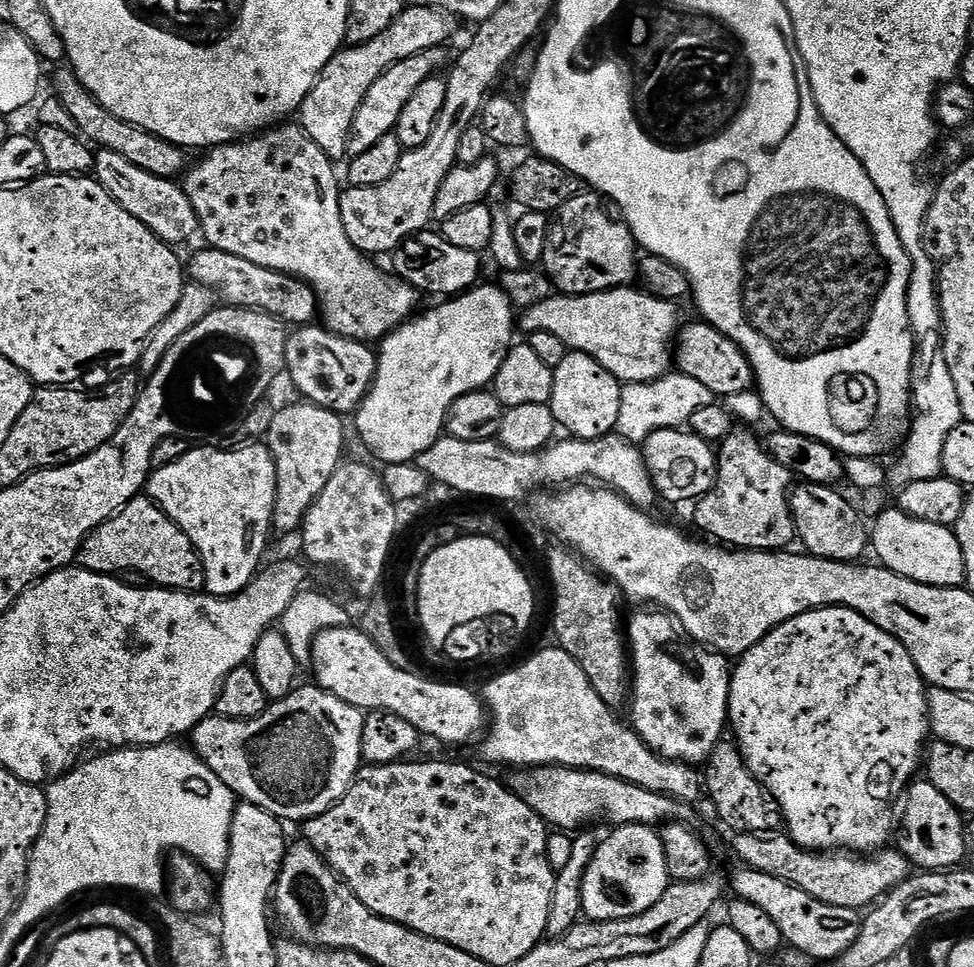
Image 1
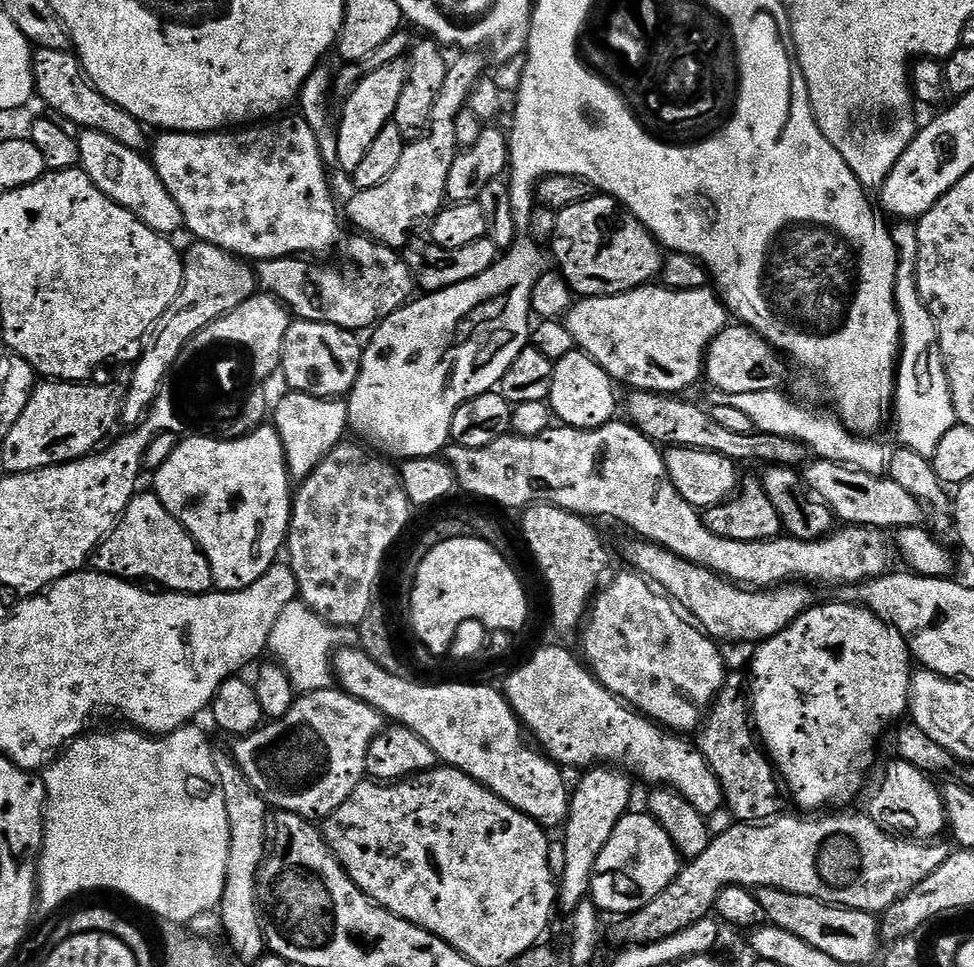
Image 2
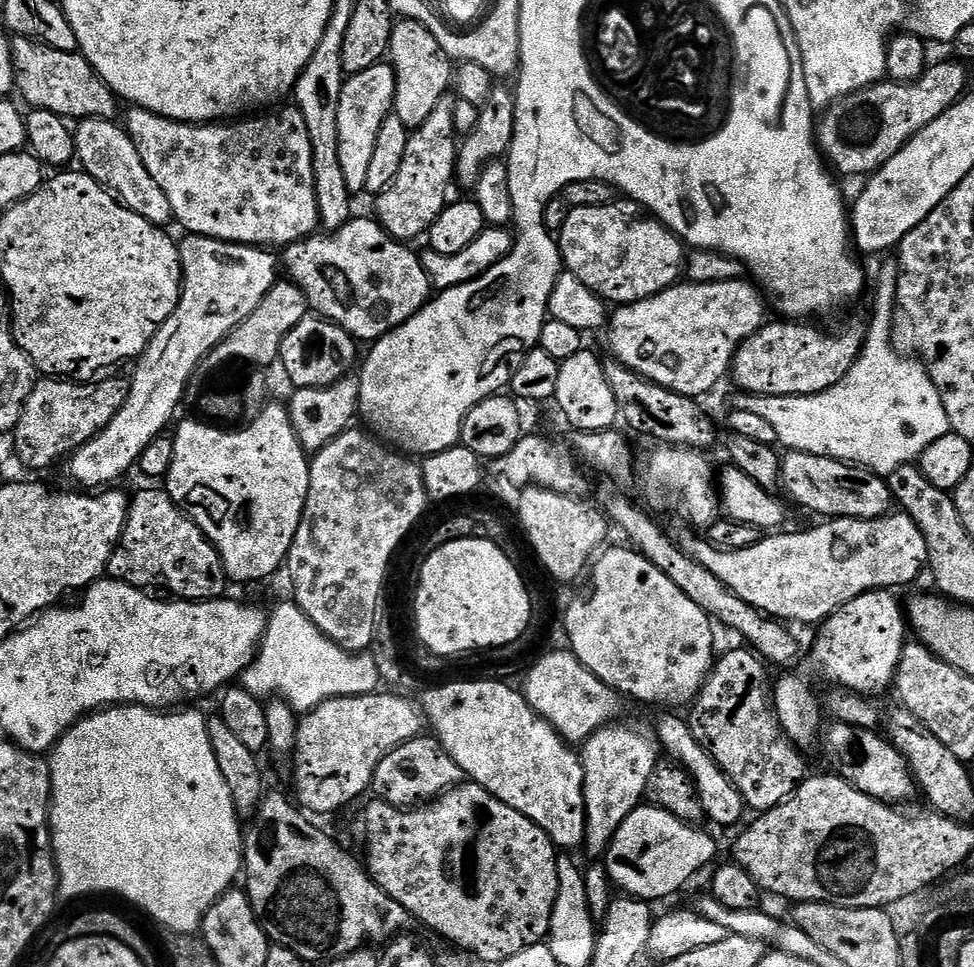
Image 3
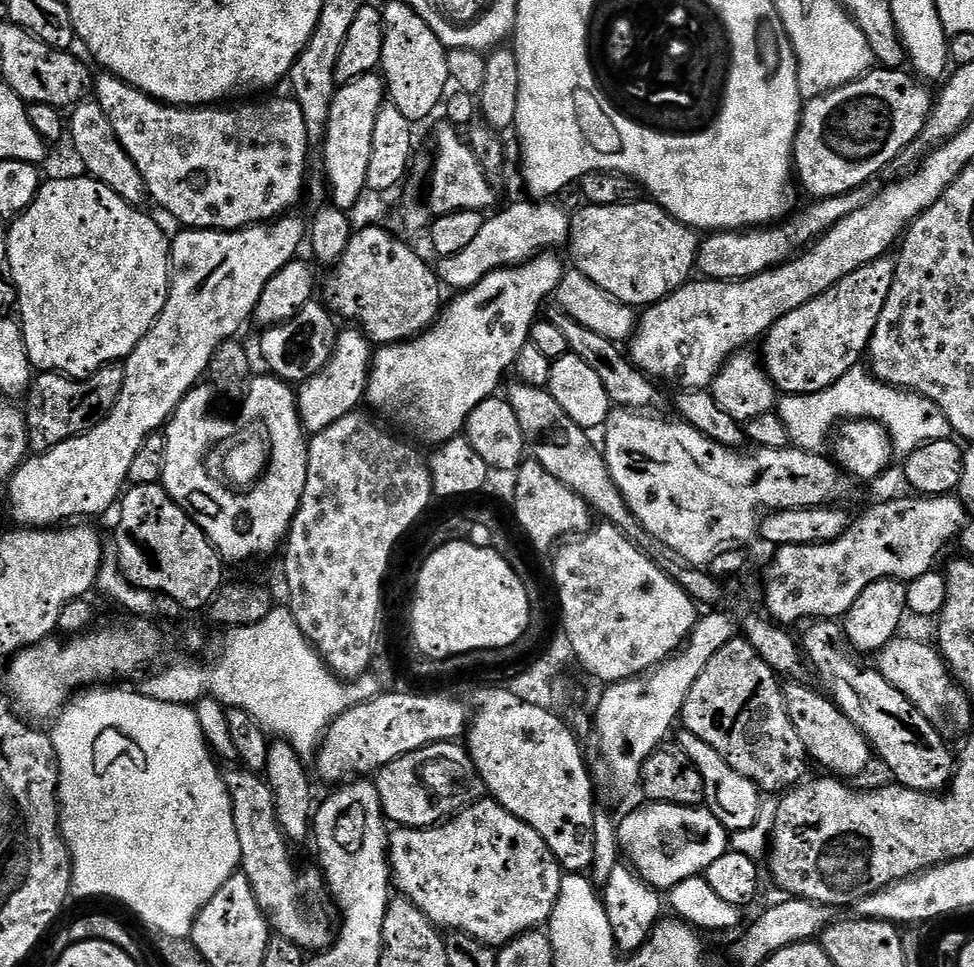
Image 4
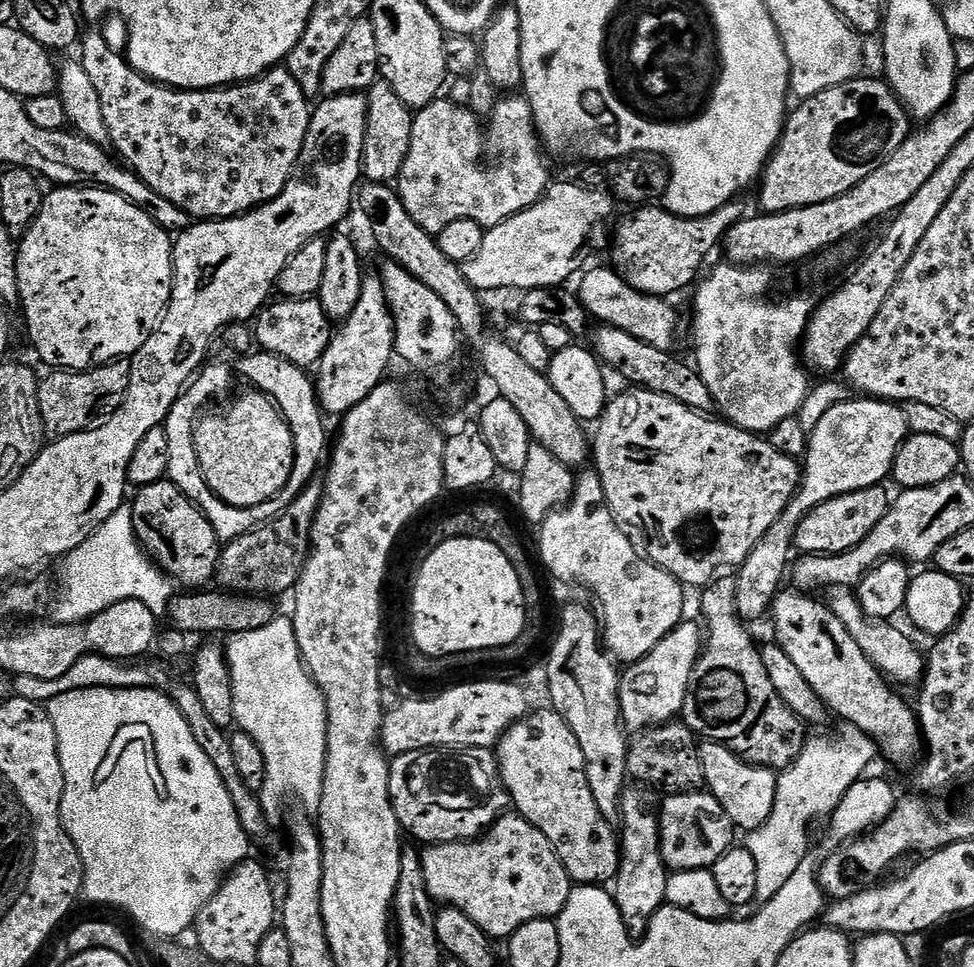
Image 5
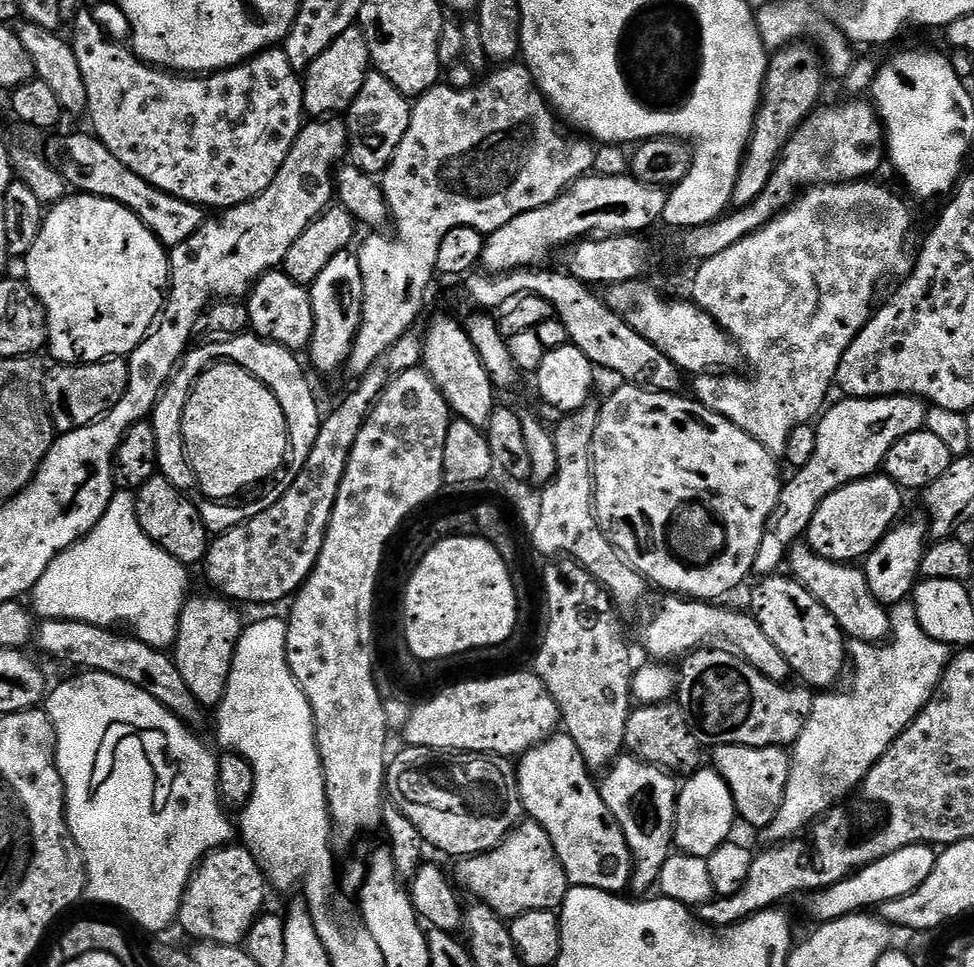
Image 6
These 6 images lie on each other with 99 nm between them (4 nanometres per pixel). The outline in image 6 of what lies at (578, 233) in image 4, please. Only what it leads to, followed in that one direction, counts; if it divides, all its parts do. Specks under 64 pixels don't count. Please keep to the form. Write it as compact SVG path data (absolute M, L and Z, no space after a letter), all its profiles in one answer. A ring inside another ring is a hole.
M808 42L790 43L779 49L768 61L760 110L756 114L756 124L752 127L744 161L740 163L738 182L734 186L731 203L733 209L750 206L754 198L766 190L766 182L770 182L770 174L774 174L776 163L780 161L781 150L788 145L788 139L804 125L805 118L812 115L821 103L826 64L821 53L811 43L804 43Z

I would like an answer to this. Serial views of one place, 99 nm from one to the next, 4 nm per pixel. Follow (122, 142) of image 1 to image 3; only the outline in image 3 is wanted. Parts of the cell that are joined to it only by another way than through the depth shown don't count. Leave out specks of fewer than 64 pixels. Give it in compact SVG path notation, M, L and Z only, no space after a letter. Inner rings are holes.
M12 36L10 43L12 65L16 75L14 88L17 93L20 91L20 96L28 103L29 109L50 110L69 122L90 118L117 119L117 96L108 89L106 82L102 82L102 78L79 51L54 50L45 44L37 44L35 40L25 36Z

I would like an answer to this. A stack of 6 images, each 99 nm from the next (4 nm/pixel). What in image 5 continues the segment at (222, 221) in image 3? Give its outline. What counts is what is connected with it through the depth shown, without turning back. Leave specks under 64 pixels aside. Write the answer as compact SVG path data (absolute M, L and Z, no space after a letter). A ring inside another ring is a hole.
M85 31L82 36L83 44L82 63L86 74L90 74L90 82L94 82L94 90L98 90L98 99L102 102L102 118L106 118L106 130L111 147L114 146L120 151L119 159L136 175L141 176L146 182L146 186L150 186L158 194L162 194L162 198L170 198L170 202L174 202L174 206L178 206L188 217L195 218L200 222L227 220L230 216L240 216L243 212L250 212L253 208L258 208L261 204L278 198L278 194L282 194L292 173L292 168L298 162L298 154L302 154L302 142L306 142L306 130L312 121L309 97L304 95L302 86L298 86L298 82L294 82L294 74L290 74L287 66L270 68L252 80L246 80L242 84L230 84L222 88L197 88L195 90L169 88L154 80L149 80L140 72L135 72L128 65L127 59L121 53L119 56L108 45L108 40L102 33Z

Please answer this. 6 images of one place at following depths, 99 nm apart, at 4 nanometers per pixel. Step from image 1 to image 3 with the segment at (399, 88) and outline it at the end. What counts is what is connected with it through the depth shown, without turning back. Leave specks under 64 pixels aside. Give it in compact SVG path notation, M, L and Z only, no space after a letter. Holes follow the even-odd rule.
M388 62L370 66L370 70L351 73L342 86L342 94L338 98L338 162L342 164L346 186L353 194L364 192L366 173L378 140L378 130L393 111L395 89L396 75Z

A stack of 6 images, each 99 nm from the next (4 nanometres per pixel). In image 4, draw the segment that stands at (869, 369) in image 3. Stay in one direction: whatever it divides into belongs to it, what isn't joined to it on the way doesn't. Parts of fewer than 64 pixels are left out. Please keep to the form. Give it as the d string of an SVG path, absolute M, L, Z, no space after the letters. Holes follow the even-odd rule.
M864 366L850 369L848 373L843 374L842 378L820 393L810 393L805 396L781 395L778 400L778 415L786 424L789 441L795 447L807 452L820 452L823 444L825 443L825 447L829 443L838 422L845 420L876 420L888 431L888 436L892 440L893 453L900 458L906 458L926 442L947 440L953 435L950 422L946 422L946 414L942 414L942 410L938 410L938 406L934 406L930 398L920 396L917 392L909 392L907 388L896 388L892 384L886 384L876 379Z

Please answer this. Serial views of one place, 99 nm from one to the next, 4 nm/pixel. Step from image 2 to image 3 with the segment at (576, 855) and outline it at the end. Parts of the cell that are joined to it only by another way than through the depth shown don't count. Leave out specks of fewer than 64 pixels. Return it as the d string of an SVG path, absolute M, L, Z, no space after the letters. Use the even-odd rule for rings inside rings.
M613 722L600 728L582 745L584 761L584 809L586 832L583 847L592 858L600 858L608 851L614 834L622 822L644 800L646 782L654 774L662 756L659 740L651 727ZM584 751L584 752L583 752ZM660 756L660 757L659 757Z

